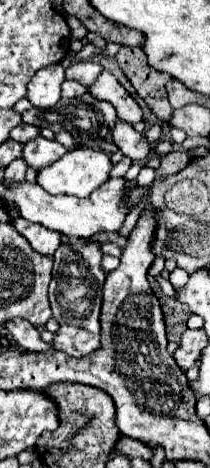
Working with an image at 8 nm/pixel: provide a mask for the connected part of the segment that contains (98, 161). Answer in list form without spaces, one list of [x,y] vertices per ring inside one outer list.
[[[78,148],[72,152],[66,152],[60,160],[56,160],[50,166],[44,166],[38,170],[36,182],[48,192],[48,194],[72,194],[78,198],[90,196],[100,184],[108,180],[108,172],[112,168],[110,156],[92,148]]]

